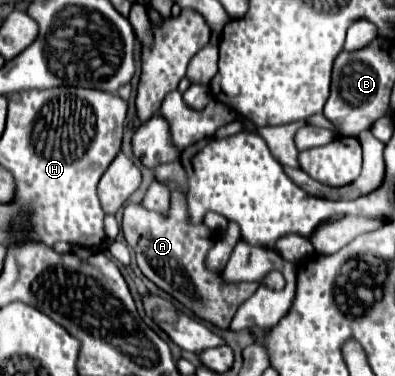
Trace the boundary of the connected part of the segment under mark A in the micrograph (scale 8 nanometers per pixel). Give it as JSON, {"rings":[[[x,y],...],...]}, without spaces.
{"rings":[[[181,196],[171,198],[171,210],[167,218],[157,212],[145,210],[141,204],[127,204],[123,208],[121,228],[127,244],[135,252],[141,272],[155,286],[159,286],[161,290],[177,298],[183,306],[193,310],[199,318],[219,328],[227,328],[231,324],[231,318],[237,312],[239,304],[245,302],[259,286],[256,282],[221,284],[221,276],[213,276],[213,272],[205,268],[205,252],[209,252],[209,248],[213,246],[215,234],[205,224],[191,226],[187,222],[185,200],[181,200]]]}

